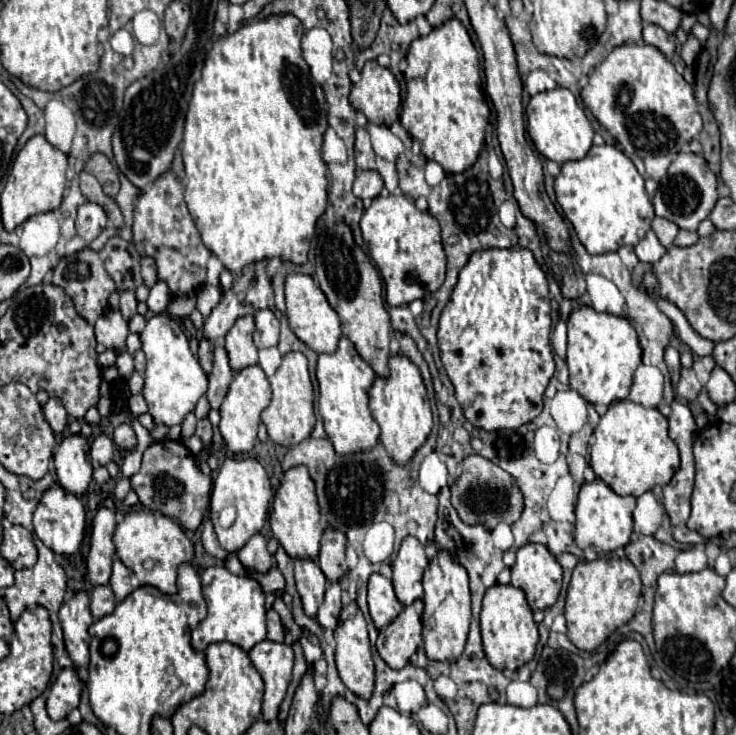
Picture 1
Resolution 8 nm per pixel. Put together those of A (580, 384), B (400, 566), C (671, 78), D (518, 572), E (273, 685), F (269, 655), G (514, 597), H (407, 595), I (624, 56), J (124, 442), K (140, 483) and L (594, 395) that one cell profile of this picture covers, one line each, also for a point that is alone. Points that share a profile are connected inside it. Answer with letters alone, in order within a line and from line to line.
A L
B H
C I
D
E F
G
J
K

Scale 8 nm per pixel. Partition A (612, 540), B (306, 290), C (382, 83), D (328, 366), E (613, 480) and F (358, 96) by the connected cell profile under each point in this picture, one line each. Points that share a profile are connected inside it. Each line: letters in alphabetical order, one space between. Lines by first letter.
A
B
C F
D
E

